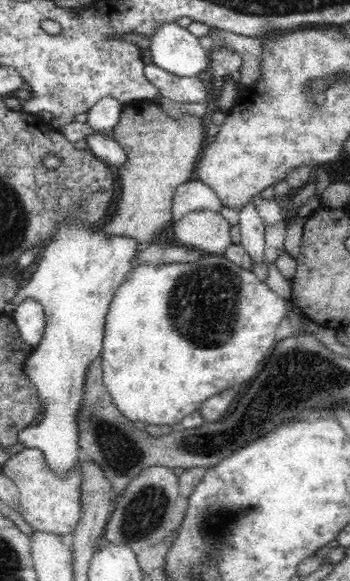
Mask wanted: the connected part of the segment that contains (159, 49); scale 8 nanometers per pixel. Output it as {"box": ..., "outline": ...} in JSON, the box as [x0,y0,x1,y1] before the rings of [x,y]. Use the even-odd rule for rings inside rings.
{"box":[151,21,209,78],"outline":[[[169,21],[151,36],[153,65],[181,78],[197,78],[208,73],[209,54],[201,48],[198,37]]]}

